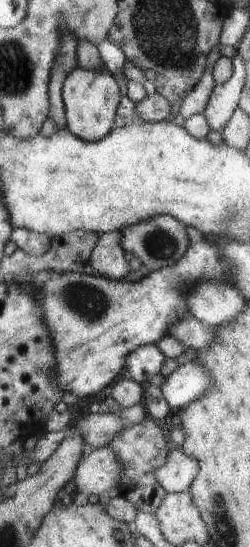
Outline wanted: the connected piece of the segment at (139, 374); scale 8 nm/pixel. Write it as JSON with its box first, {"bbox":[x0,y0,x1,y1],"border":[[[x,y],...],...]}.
{"bbox":[125,344,164,385],"border":[[[143,344],[125,359],[126,369],[133,380],[146,385],[150,377],[160,371],[164,357],[157,345]]]}

